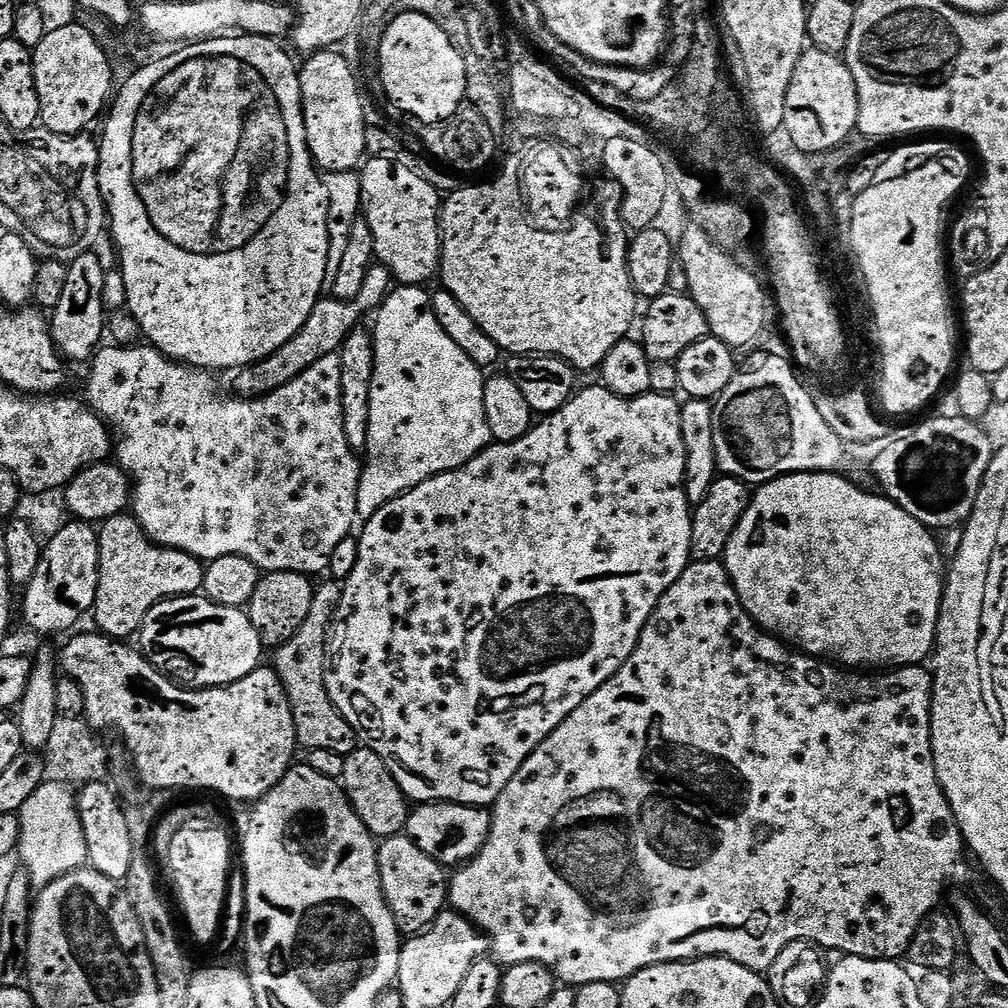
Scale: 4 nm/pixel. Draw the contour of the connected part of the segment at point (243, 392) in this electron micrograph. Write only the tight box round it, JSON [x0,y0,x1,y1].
[236,262,393,398]

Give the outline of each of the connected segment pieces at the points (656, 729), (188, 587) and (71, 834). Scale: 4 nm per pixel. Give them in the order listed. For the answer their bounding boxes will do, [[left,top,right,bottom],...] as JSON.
[[450,558,968,986],[94,514,205,641],[18,782,89,886]]

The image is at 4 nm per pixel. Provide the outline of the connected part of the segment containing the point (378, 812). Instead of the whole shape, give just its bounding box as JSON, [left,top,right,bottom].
[342,746,410,838]

